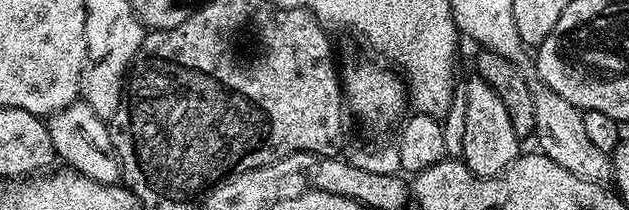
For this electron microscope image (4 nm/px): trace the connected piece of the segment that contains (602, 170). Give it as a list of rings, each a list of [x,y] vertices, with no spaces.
[[[539,87],[534,92],[534,105],[536,106],[536,126],[533,139],[538,140],[541,155],[548,157],[556,166],[564,166],[572,174],[585,180],[606,182],[611,179],[610,156],[605,152],[596,150],[595,144],[588,139],[584,130],[584,118],[581,108],[572,106],[572,102],[560,98],[552,89]]]

